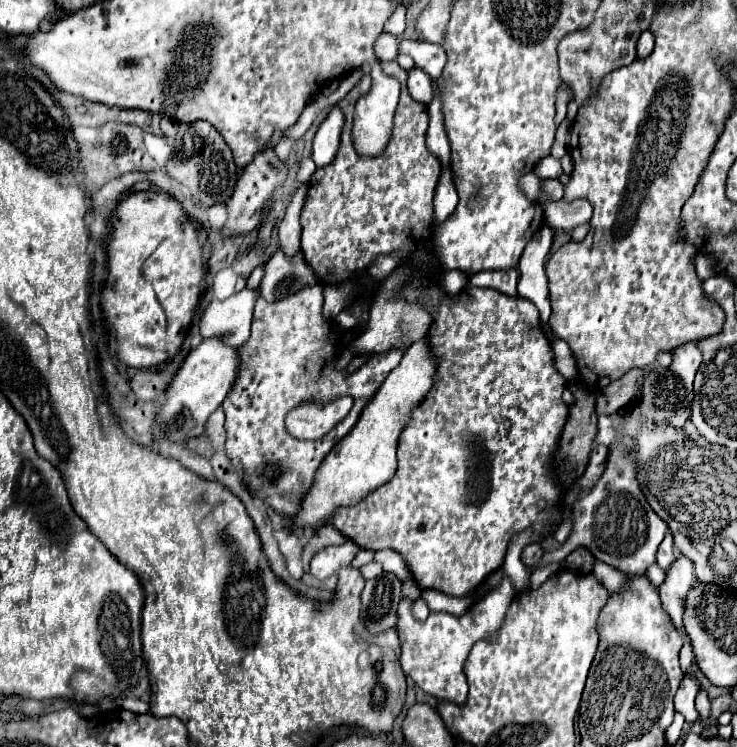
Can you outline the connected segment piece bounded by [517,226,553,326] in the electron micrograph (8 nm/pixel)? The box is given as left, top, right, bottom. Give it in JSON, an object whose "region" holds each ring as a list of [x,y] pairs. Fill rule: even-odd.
{"region":[[[543,226],[543,230],[539,230],[533,236],[533,242],[527,244],[527,248],[519,260],[521,278],[519,278],[517,292],[521,298],[531,300],[537,306],[543,326],[547,324],[549,314],[551,314],[547,276],[545,276],[545,258],[549,254],[551,242],[553,242],[553,230],[549,226]]]}

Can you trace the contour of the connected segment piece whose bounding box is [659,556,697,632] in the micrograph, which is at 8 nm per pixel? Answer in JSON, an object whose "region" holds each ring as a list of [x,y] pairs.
{"region":[[[679,556],[667,570],[667,578],[665,578],[663,586],[659,588],[661,604],[663,604],[665,612],[671,616],[671,620],[679,632],[683,630],[685,596],[693,588],[693,584],[697,584],[697,578],[693,572],[693,562],[685,556]]]}

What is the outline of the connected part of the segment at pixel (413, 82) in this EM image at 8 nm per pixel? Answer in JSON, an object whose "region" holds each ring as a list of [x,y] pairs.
{"region":[[[411,68],[409,70],[409,80],[407,80],[407,88],[409,88],[409,94],[427,104],[431,102],[431,96],[433,96],[433,80],[419,68]]]}

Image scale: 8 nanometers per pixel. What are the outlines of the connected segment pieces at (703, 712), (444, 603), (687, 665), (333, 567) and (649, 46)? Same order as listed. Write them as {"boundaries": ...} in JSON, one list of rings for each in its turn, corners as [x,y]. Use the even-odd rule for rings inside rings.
{"boundaries":[[[[699,690],[697,698],[695,698],[695,706],[697,706],[697,712],[699,712],[699,722],[703,722],[703,726],[707,726],[705,722],[711,716],[711,702],[709,702],[705,690]]],[[[429,588],[429,590],[423,590],[421,596],[427,600],[427,604],[429,604],[429,608],[433,608],[433,612],[449,612],[455,616],[463,614],[473,604],[473,594],[455,600],[453,596],[443,596],[443,592],[435,592]]],[[[685,636],[685,642],[683,642],[681,650],[679,650],[679,660],[681,660],[681,668],[683,668],[683,672],[693,672],[693,670],[691,670],[693,650],[691,650],[691,642],[687,640],[687,636]]],[[[347,540],[341,546],[329,546],[323,548],[321,552],[317,552],[311,560],[311,574],[319,580],[325,580],[327,576],[337,574],[339,568],[343,568],[345,564],[349,564],[355,554],[359,552],[359,546],[351,540]]],[[[647,30],[637,40],[637,58],[645,58],[653,52],[653,34]]]]}

